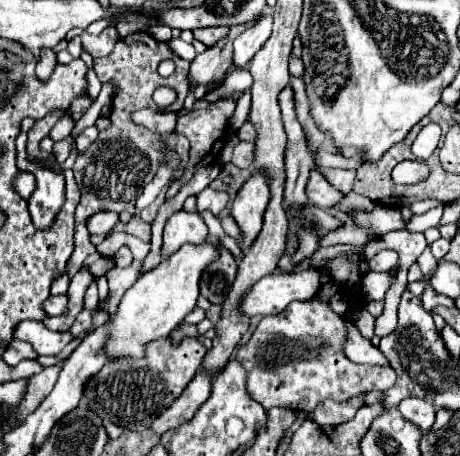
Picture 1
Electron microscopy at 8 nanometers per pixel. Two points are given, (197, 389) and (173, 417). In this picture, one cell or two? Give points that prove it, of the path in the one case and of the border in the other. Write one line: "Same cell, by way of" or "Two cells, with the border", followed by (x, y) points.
Same cell, by way of (186, 402)

